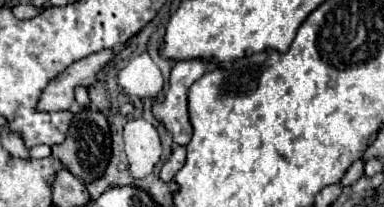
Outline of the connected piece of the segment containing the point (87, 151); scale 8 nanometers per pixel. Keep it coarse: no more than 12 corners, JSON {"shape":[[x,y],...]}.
{"shape":[[81,110],[53,146],[71,174],[99,180],[111,160],[109,122]]}

